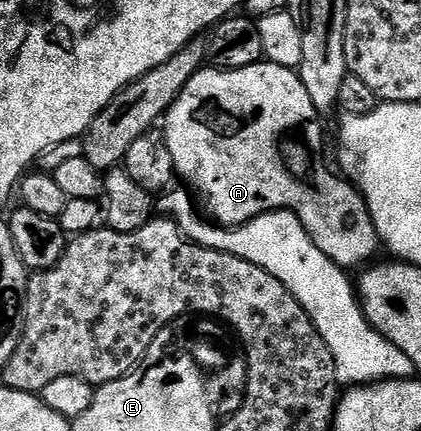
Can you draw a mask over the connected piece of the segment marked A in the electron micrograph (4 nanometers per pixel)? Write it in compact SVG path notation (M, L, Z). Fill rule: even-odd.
M260 61L248 67L242 67L241 69L229 69L228 71L224 71L217 67L208 66L206 69L198 71L196 75L187 82L185 89L181 89L181 93L173 101L173 105L168 109L165 118L162 120L161 130L167 139L169 153L173 157L176 176L178 176L180 180L184 179L184 181L188 183L184 184L193 192L198 206L202 208L218 226L239 227L241 224L247 223L249 220L262 215L265 211L292 211L301 221L305 233L309 233L312 248L314 248L322 258L331 260L336 268L359 266L359 268L362 268L364 265L370 264L372 260L376 258L374 255L377 254L378 251L381 251L381 240L371 220L371 214L367 208L367 200L359 194L355 184L344 178L342 174L336 173L334 170L331 172L330 169L323 164L323 159L319 156L323 151L323 127L319 124L319 119L321 119L320 112L316 111L313 101L305 89L305 85L299 79L298 70L290 67L282 67L276 63Z

